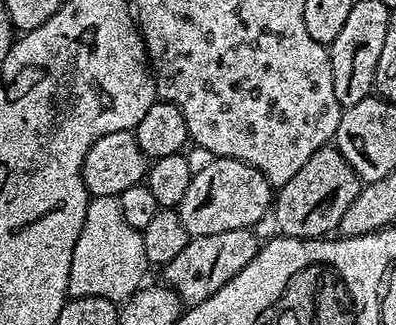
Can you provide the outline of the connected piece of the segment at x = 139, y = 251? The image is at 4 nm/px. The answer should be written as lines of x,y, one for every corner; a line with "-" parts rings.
94,196
87,204
85,225
73,249
68,296
72,299
105,297
110,303
119,305
144,286
146,279
143,278
147,270
149,264
145,257
142,230
125,221
125,213
121,213
121,205
116,196

